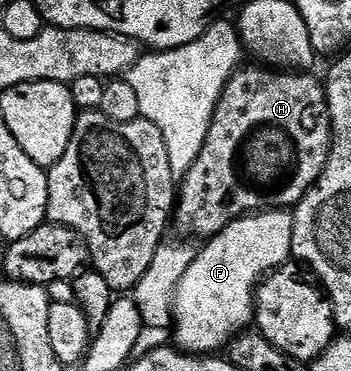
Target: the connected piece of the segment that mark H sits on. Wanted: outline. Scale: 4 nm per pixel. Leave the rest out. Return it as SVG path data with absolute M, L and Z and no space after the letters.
M261 65L252 66L249 68L246 66L244 69L238 70L229 78L229 83L223 89L223 93L217 102L217 108L207 133L207 141L203 145L199 157L195 157L195 165L191 165L189 172L180 180L179 190L175 195L175 227L178 227L185 234L182 236L192 237L194 240L208 241L223 229L227 229L227 225L231 225L237 219L245 218L246 215L270 209L296 208L302 197L315 186L317 178L323 173L325 166L329 164L329 144L333 141L333 126L329 120L324 82L320 78L318 80L312 79L312 74L309 73L282 73L280 70L266 69Z

